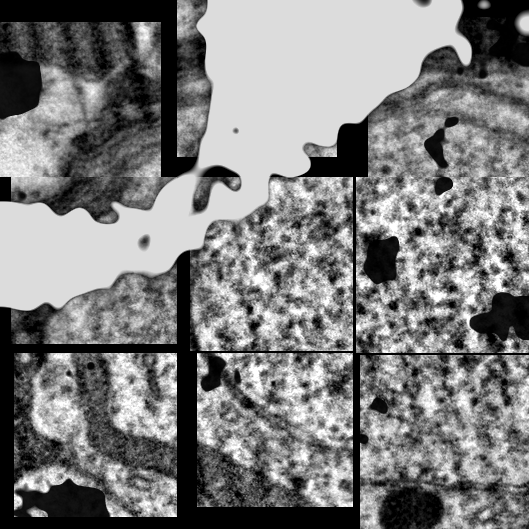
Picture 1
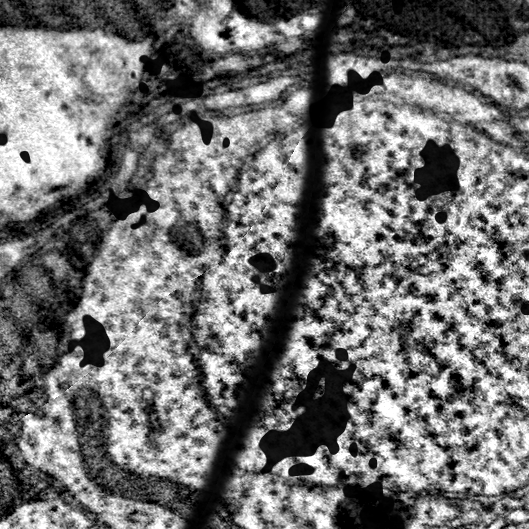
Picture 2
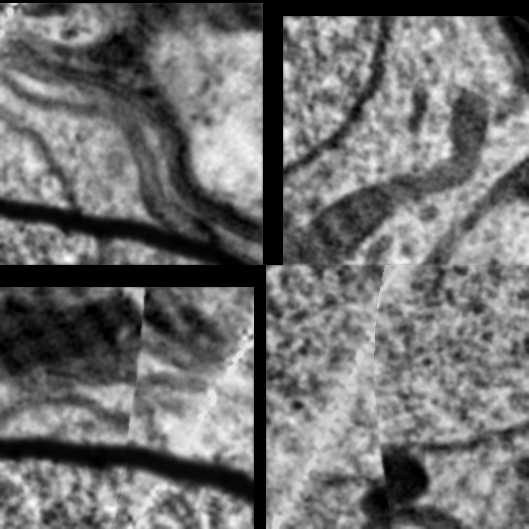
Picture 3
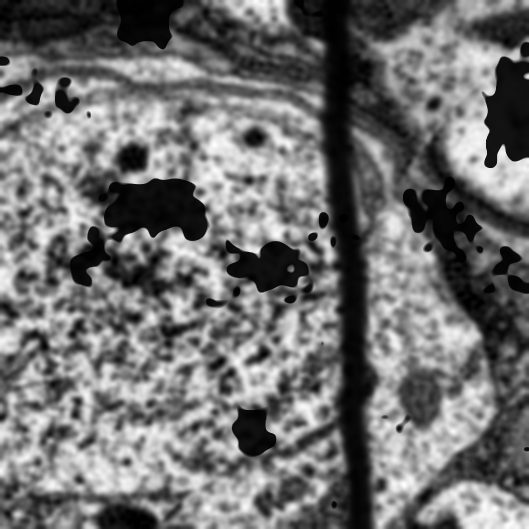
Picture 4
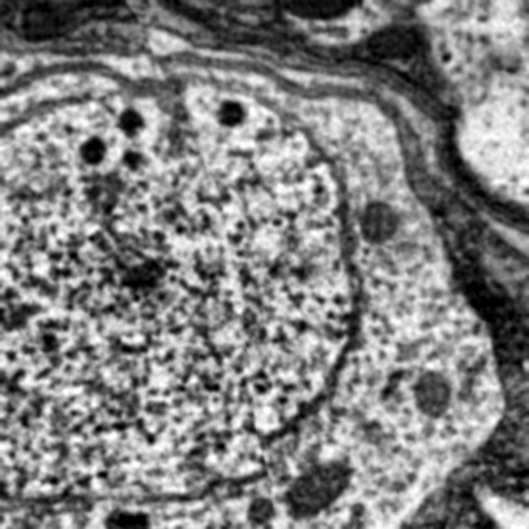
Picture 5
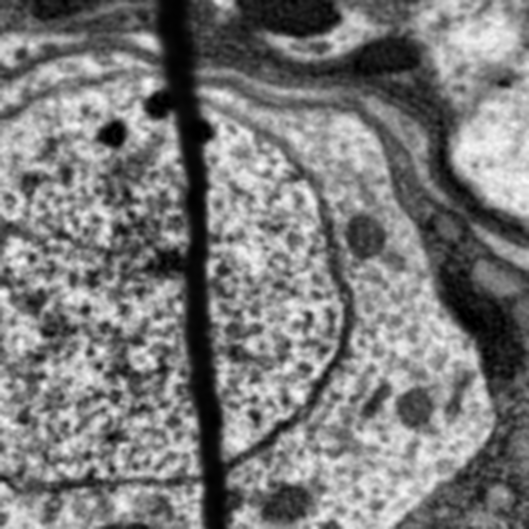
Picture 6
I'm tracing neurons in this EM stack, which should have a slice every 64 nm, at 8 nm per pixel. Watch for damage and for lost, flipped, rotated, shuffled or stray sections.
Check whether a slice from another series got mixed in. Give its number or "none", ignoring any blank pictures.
none

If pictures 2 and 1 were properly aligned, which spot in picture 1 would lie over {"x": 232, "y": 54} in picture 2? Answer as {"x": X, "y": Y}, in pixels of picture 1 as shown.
{"x": 185, "y": 42}

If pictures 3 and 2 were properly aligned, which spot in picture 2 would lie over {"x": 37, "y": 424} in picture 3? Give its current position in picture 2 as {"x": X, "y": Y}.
{"x": 433, "y": 91}

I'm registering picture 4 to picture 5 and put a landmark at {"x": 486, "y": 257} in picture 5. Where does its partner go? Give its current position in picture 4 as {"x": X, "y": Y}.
{"x": 473, "y": 258}

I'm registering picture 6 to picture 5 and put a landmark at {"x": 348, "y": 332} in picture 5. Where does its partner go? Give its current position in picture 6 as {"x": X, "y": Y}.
{"x": 336, "y": 346}

